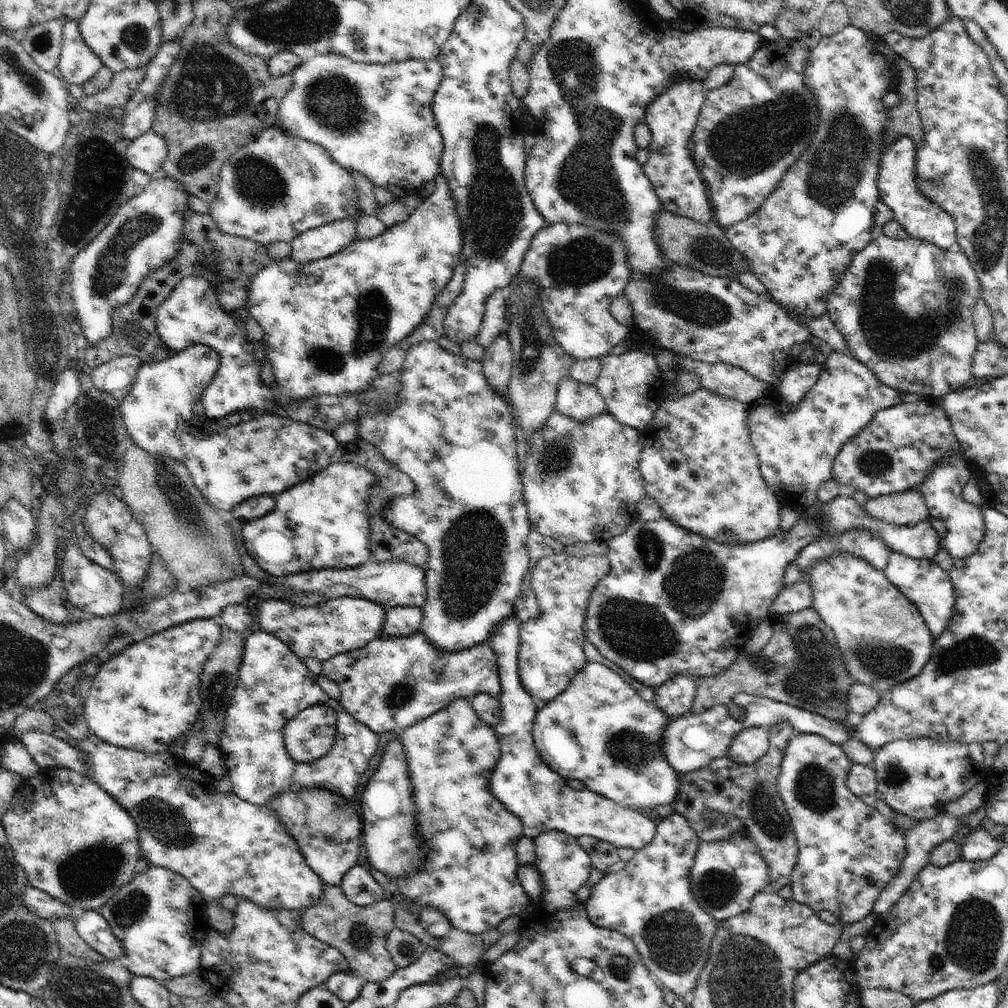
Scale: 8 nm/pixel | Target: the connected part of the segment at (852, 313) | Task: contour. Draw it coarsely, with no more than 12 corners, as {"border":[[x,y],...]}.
{"border":[[882,235],[827,312],[902,394],[972,378],[976,271]]}

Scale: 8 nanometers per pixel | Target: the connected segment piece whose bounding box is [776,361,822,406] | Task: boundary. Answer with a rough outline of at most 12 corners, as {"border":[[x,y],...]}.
{"border":[[798,361],[777,381],[792,406],[818,382],[822,367]]}

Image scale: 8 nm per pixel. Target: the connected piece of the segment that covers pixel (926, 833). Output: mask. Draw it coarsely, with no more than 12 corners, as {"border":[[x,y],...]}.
{"border":[[935,816],[905,832],[906,858],[873,912],[885,913],[962,820]]}

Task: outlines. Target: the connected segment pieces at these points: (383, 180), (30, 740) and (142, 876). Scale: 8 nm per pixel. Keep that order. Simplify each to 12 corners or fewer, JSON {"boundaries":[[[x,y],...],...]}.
{"boundaries":[[[437,58],[305,59],[275,123],[397,198],[441,174]],[[36,731],[20,739],[41,768],[88,772],[84,754]],[[151,865],[97,911],[133,975],[199,972],[210,925],[182,874]]]}

